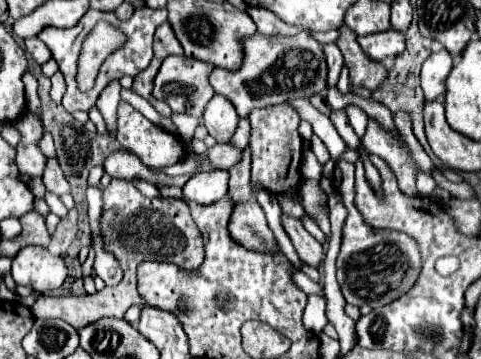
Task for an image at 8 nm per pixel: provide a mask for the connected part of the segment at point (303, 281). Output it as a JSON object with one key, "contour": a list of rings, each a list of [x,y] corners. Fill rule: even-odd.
{"contour":[[[295,271],[295,275],[293,275],[293,281],[297,281],[297,285],[307,293],[310,294],[317,294],[320,296],[324,296],[323,288],[317,283],[313,283],[307,275],[303,275],[303,273],[299,273],[299,271]]]}

